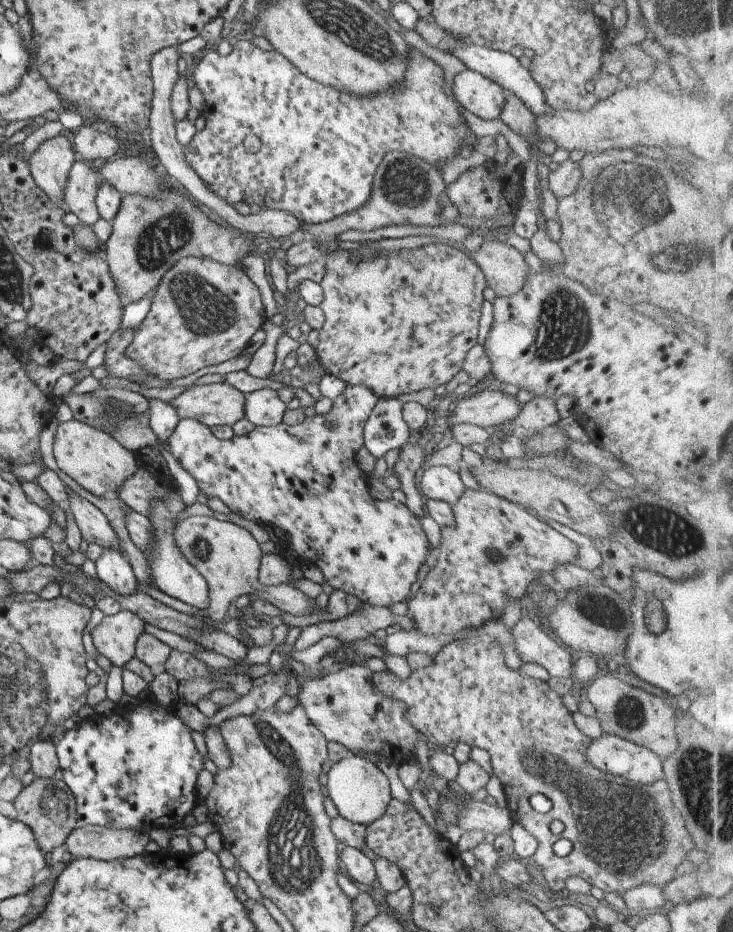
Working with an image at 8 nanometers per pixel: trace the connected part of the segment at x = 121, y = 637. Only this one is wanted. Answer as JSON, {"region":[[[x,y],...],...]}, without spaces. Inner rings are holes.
{"region":[[[120,610],[111,616],[104,616],[90,632],[97,653],[109,660],[111,666],[123,670],[124,664],[134,657],[134,644],[143,632],[144,622],[131,611]]]}

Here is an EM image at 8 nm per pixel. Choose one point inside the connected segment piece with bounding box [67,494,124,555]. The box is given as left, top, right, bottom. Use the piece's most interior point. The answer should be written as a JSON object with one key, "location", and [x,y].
{"location":[93,524]}

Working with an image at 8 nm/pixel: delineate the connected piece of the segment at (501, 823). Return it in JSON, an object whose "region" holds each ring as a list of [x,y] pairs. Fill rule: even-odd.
{"region":[[[469,798],[458,814],[458,828],[461,831],[478,830],[484,834],[508,834],[513,820],[507,808],[492,806]]]}

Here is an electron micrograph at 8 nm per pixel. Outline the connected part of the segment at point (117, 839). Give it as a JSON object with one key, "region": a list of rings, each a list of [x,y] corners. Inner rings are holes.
{"region":[[[76,826],[65,837],[63,846],[73,858],[112,861],[143,854],[149,840],[146,832],[135,829]]]}

